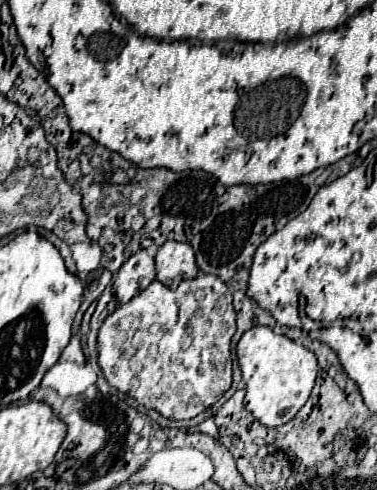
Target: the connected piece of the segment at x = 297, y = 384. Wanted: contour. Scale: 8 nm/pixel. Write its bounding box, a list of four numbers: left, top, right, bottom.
[236,326,318,428]

